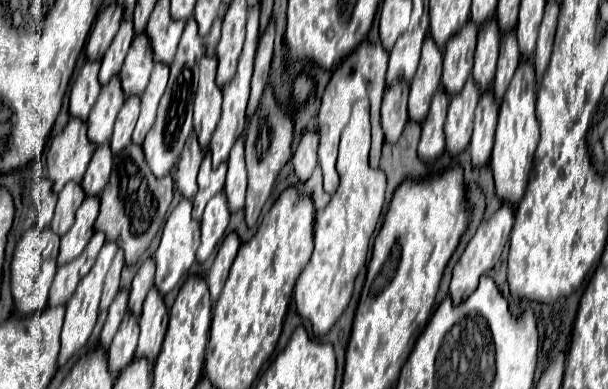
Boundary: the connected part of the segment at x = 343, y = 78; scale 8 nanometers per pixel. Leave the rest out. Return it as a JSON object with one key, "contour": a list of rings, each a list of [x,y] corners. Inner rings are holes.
{"contour":[[[362,42],[348,58],[342,60],[342,64],[334,70],[322,100],[320,100],[320,110],[318,110],[318,130],[320,130],[320,150],[318,150],[318,162],[324,174],[324,190],[326,194],[334,194],[338,188],[338,172],[336,172],[336,154],[338,154],[338,140],[340,132],[350,116],[350,106],[360,100],[368,98],[370,100],[370,112],[372,112],[372,150],[370,150],[370,160],[372,168],[378,168],[380,160],[380,148],[384,142],[384,134],[380,128],[380,102],[382,102],[382,92],[384,92],[384,76],[386,76],[386,64],[388,64],[388,52],[382,48],[382,44],[370,44]]]}

